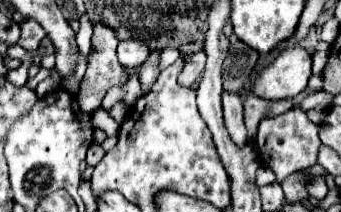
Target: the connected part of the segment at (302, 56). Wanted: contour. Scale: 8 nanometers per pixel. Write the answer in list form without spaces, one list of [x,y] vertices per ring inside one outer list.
[[[285,47],[269,65],[265,65],[255,81],[251,91],[257,97],[277,101],[297,97],[311,77],[311,55],[299,47]]]

